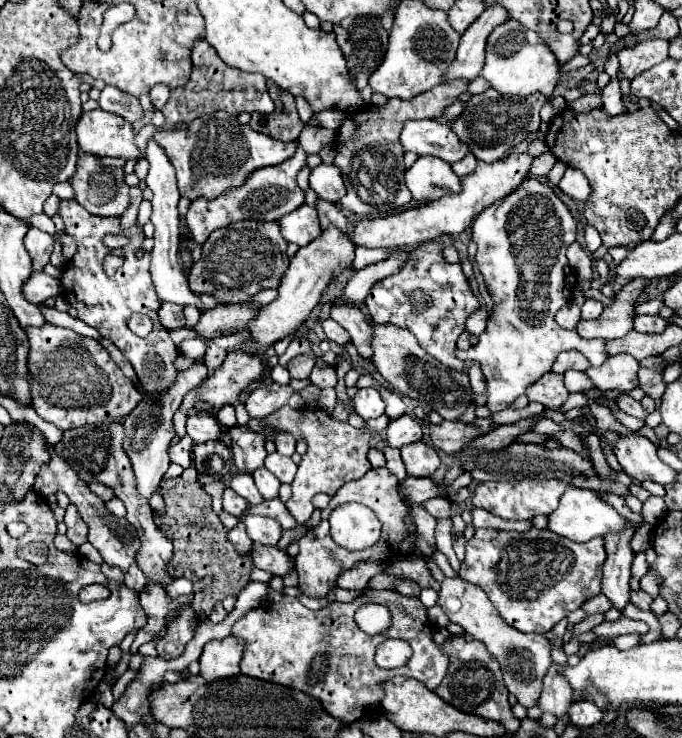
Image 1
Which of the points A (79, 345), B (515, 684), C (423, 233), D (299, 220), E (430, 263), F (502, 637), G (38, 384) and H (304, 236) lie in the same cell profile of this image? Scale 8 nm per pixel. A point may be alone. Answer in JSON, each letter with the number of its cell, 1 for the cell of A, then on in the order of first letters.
{"A":1,"B":2,"C":3,"D":4,"E":5,"F":2,"G":1,"H":4}

